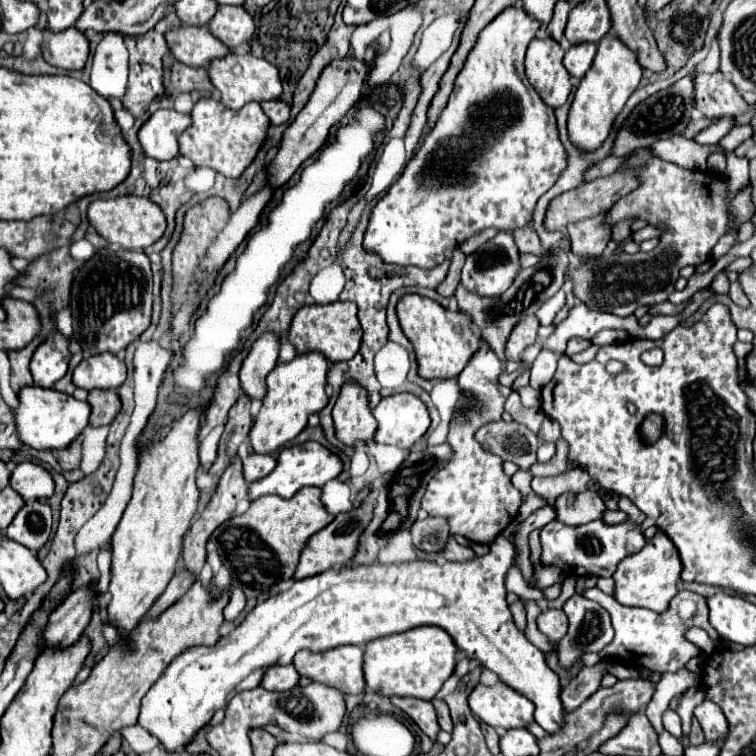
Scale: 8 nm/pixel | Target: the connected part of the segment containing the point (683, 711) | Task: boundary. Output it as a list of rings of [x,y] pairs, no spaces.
[[[700,687],[687,689],[679,700],[677,714],[681,719],[682,735],[688,736],[691,730],[693,711],[705,699],[705,691]]]

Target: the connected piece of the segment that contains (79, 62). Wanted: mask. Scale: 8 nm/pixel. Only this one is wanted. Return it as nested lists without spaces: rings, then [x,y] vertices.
[[[76,27],[70,31],[48,31],[42,29],[42,57],[60,69],[82,69],[88,59],[88,39]]]

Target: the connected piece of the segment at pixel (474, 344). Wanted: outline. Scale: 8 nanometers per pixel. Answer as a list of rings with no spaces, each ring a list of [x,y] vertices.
[[[408,293],[400,297],[396,305],[396,313],[404,335],[414,345],[418,359],[418,373],[426,379],[434,379],[434,377],[448,379],[460,375],[468,359],[478,349],[480,337],[476,331],[472,331],[472,319],[462,311],[450,311],[430,297]]]

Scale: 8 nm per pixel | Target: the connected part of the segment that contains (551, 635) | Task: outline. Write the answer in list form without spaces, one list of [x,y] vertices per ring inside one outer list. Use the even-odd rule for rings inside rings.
[[[546,609],[538,615],[538,629],[550,641],[560,641],[568,633],[568,617],[562,609]]]

